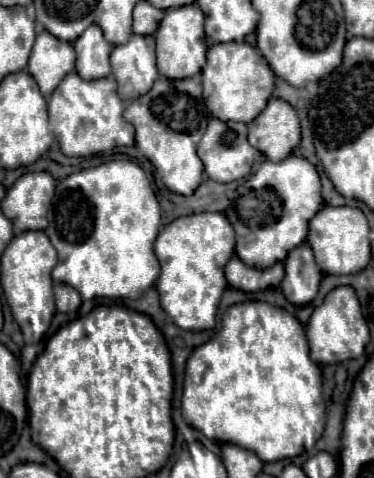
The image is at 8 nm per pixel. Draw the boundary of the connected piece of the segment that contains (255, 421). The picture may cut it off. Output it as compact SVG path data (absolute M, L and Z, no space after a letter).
M267 302L233 304L223 316L217 336L195 348L187 360L181 410L185 422L209 440L243 446L263 462L295 458L313 448L325 428L325 402L321 394L321 368L309 356L305 330L299 320Z

